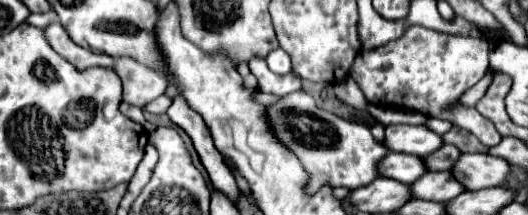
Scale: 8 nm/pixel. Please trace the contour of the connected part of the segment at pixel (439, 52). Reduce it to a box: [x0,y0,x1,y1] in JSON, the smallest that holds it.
[351,26,501,146]

